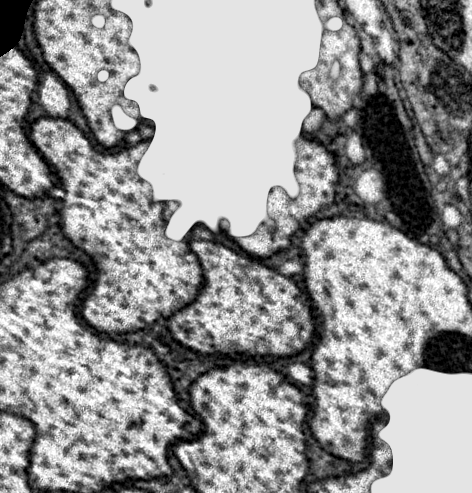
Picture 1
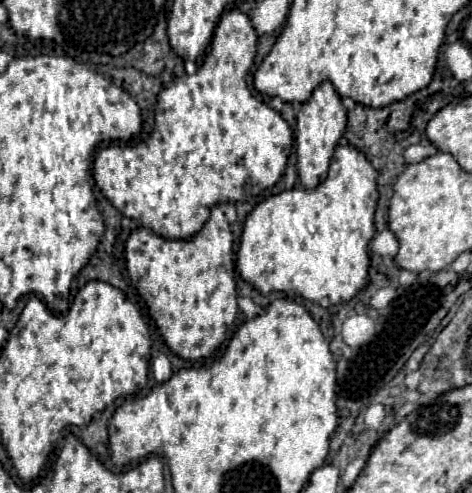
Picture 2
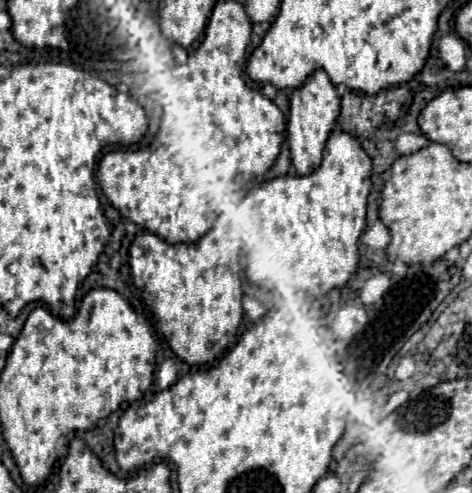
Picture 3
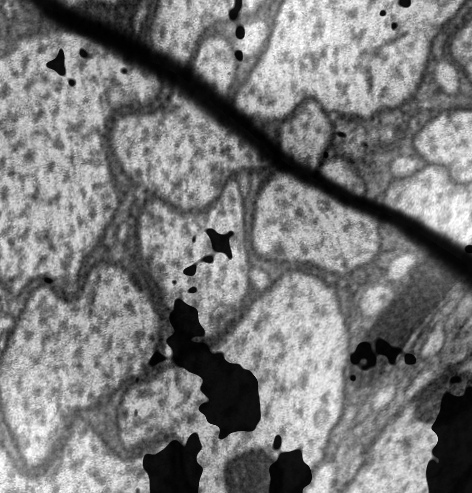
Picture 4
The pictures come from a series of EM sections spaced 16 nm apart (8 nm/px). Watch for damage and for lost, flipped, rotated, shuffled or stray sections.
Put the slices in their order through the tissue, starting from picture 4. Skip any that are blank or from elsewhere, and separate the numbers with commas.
4, 3, 1, 2

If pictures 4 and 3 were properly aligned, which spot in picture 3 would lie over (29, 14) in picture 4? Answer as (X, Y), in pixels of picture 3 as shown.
(19, 46)

